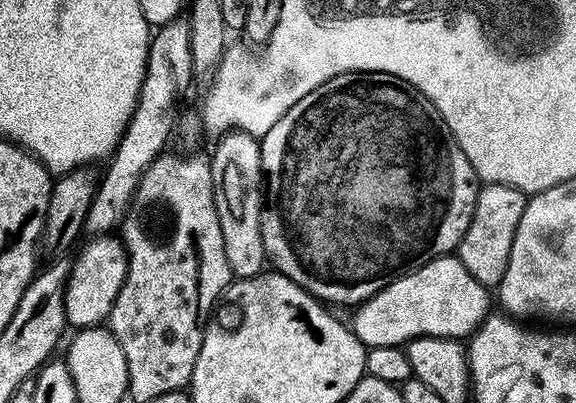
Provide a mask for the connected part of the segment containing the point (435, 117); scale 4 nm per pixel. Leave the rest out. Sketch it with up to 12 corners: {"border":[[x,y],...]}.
{"border":[[406,79],[259,138],[265,258],[359,307],[455,254],[481,191]]}

